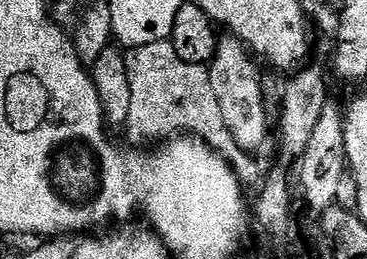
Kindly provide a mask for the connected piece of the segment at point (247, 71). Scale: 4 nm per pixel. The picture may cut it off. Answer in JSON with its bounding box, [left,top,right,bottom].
[208,35,268,151]

